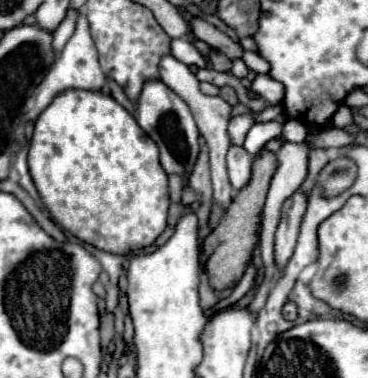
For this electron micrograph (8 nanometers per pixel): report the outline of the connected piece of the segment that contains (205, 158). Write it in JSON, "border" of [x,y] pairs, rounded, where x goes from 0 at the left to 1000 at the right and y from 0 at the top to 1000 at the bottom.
{"border":[[[546,389],[541,410],[535,410],[524,458],[514,468],[514,495],[535,511],[535,532],[546,537],[546,548],[530,558],[541,574],[541,595],[557,595],[568,579],[568,563],[573,563],[573,526],[579,526],[573,474],[568,474],[568,399],[563,399],[563,389]]]}

